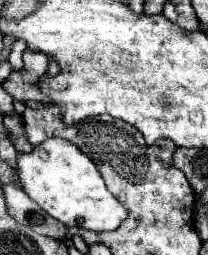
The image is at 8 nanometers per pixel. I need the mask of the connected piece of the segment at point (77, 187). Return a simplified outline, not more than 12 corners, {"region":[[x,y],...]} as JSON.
{"region":[[65,139],[19,153],[25,193],[67,227],[127,217],[93,161]]}

